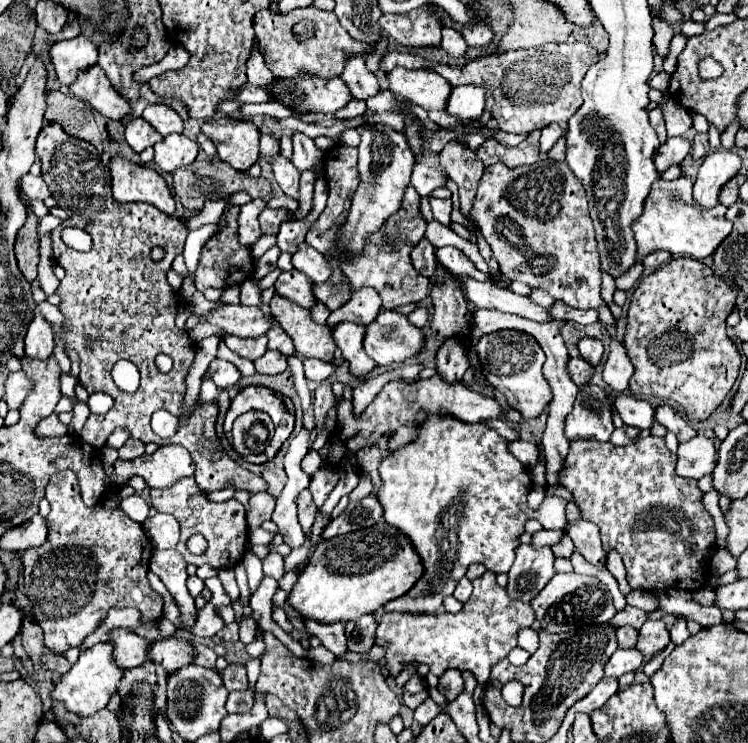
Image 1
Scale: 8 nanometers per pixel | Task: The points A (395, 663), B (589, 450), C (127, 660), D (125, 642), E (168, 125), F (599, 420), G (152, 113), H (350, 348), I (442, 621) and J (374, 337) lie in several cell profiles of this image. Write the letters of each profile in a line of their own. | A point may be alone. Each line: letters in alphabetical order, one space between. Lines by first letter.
A I
B
C D
E G
F
H
J

